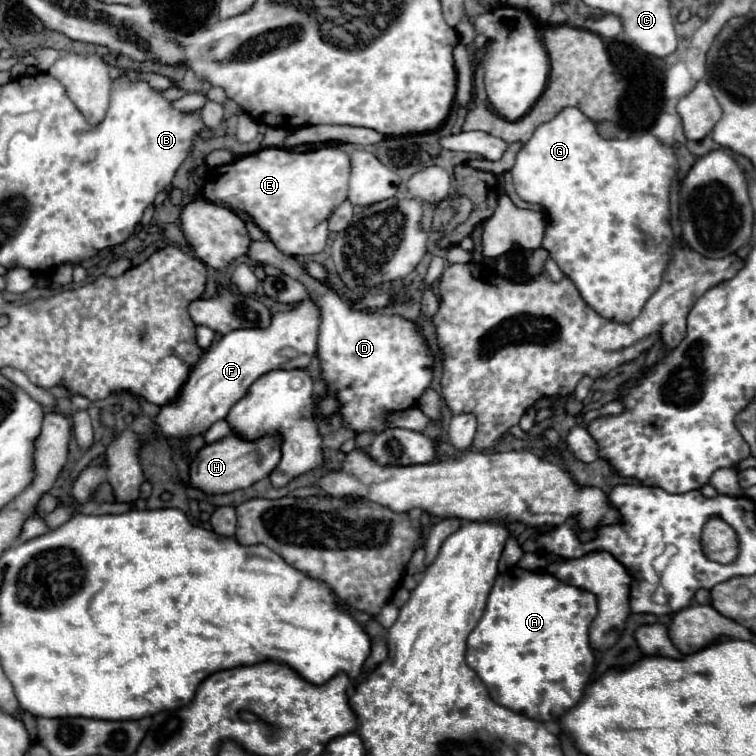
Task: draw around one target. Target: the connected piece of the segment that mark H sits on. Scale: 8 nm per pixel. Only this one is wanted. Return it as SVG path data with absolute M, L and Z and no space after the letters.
M232 434L218 442L206 444L190 464L192 486L204 490L206 494L220 494L248 488L254 482L268 478L272 470L276 470L276 466L280 464L280 442L282 438L278 434L264 434L264 438L256 440L246 440Z

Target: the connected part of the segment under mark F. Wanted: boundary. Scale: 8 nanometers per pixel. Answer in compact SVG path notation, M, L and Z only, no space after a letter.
M302 300L298 308L292 308L288 312L278 312L272 316L272 324L268 328L242 328L242 330L232 330L226 334L220 342L210 346L210 352L206 352L200 362L190 370L190 378L184 384L180 396L162 406L158 414L158 428L160 434L164 436L174 436L174 438L188 438L194 434L204 434L216 420L226 418L228 410L246 394L248 386L260 378L266 372L284 368L308 368L312 356L316 354L316 338L318 338L318 308L310 300Z

